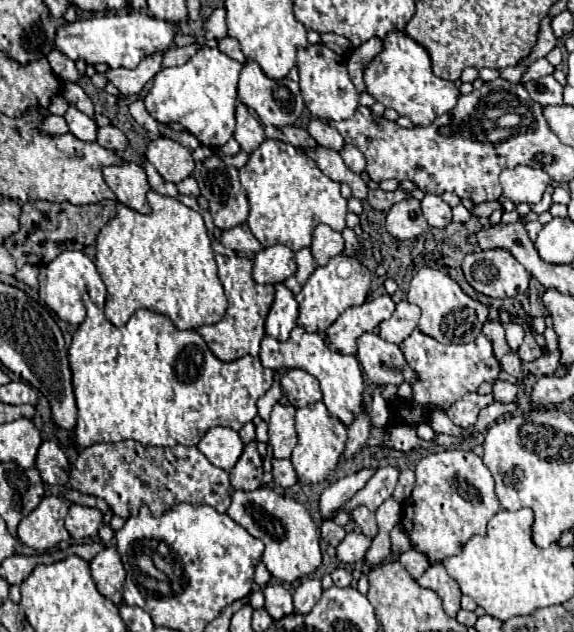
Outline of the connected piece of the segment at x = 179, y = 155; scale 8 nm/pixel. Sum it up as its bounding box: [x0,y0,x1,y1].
[145,136,195,184]

